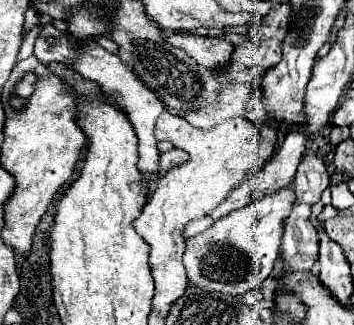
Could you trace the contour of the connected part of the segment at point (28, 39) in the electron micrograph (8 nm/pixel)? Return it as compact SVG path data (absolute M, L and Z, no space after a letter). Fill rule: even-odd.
M37 24L37 26L33 26L29 32L23 36L21 47L19 50L19 60L24 60L29 57L29 54L33 52L33 44L35 44L35 40L37 40L37 36L39 36L39 32L41 32L41 24Z

